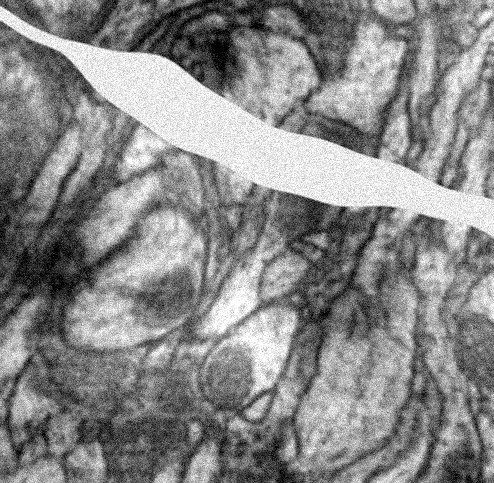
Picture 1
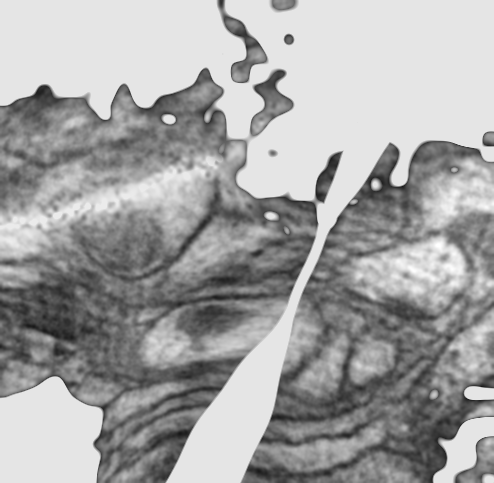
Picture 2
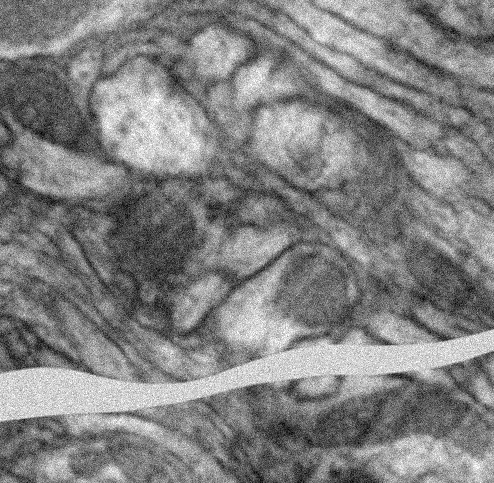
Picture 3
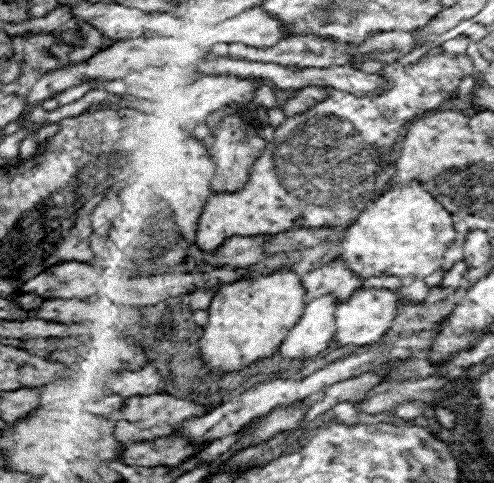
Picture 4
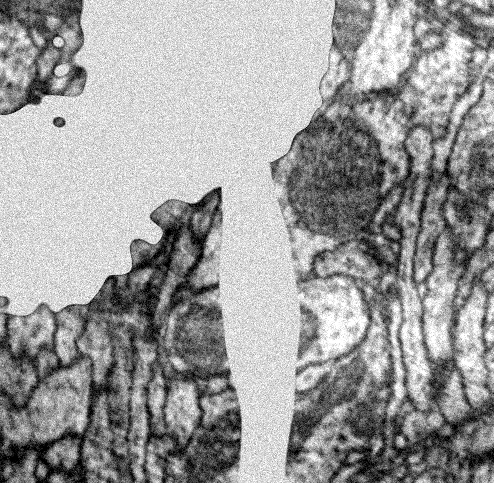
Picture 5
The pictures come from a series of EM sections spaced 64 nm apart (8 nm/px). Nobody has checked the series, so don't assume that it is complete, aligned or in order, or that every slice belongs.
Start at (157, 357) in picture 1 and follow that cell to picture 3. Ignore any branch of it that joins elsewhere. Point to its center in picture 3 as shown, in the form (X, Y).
(334, 199)

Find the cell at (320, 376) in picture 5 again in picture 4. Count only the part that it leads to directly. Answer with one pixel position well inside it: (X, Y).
(108, 211)

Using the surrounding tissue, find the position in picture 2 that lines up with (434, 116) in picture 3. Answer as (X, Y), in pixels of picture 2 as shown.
(130, 420)

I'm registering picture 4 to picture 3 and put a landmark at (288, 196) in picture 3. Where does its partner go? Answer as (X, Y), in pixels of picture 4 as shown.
(233, 273)

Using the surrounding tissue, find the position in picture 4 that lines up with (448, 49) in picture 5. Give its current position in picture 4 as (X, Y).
(463, 74)

